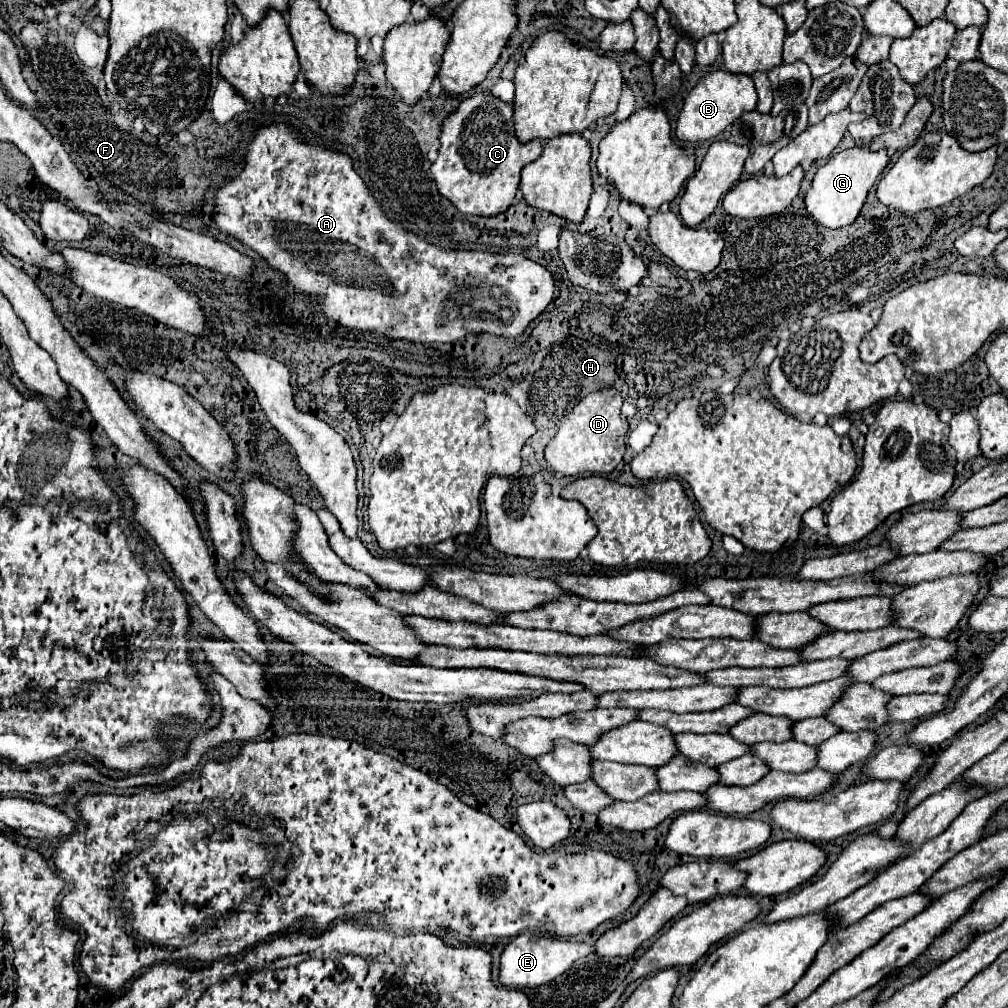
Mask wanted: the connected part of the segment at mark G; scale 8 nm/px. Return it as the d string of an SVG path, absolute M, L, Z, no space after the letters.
M848 148L838 154L834 154L814 176L810 190L804 194L804 208L806 212L816 218L826 228L846 228L850 226L858 214L860 208L868 196L868 190L874 186L876 178L884 172L888 166L888 154L886 150L870 152L868 148Z

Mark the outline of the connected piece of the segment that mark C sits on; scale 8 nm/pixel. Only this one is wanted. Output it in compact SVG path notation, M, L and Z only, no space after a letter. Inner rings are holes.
M478 92L466 98L454 114L444 120L438 160L432 164L432 174L438 192L448 198L458 212L476 216L504 214L514 202L520 170L542 154L542 142L516 142L512 124L512 104L494 98L488 92Z

